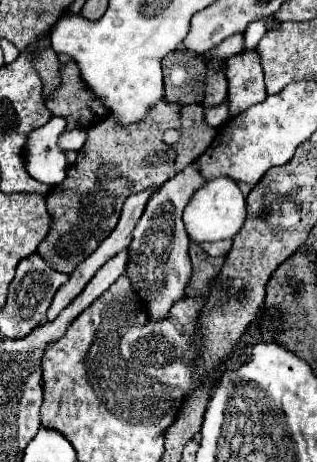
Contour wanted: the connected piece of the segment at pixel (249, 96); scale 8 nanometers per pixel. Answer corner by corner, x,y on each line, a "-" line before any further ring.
256,51
238,53
224,59
224,71
228,79
228,101
232,117
266,99
260,57

